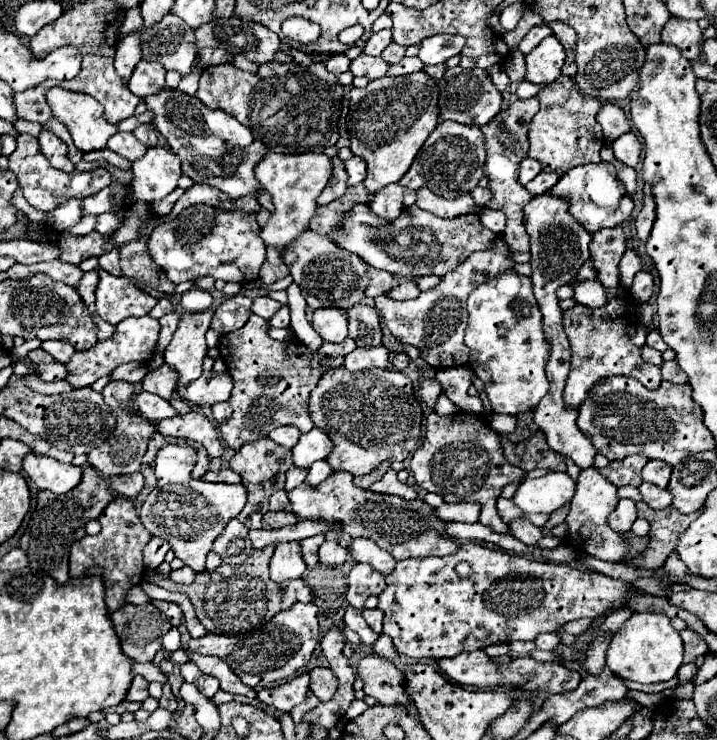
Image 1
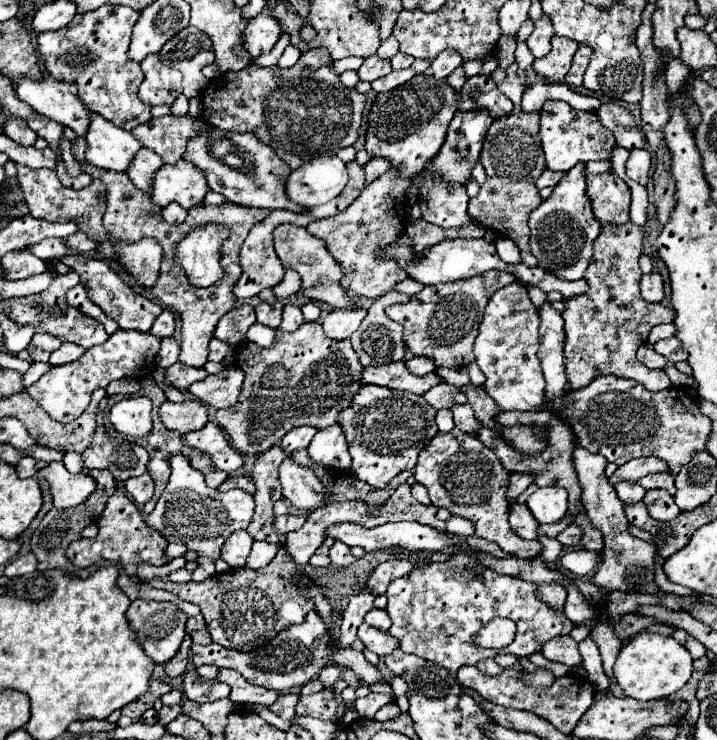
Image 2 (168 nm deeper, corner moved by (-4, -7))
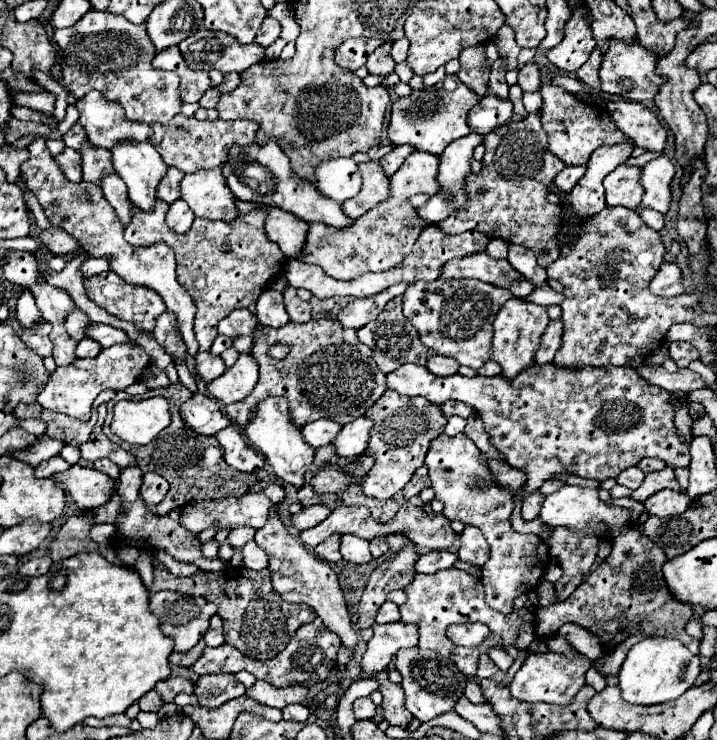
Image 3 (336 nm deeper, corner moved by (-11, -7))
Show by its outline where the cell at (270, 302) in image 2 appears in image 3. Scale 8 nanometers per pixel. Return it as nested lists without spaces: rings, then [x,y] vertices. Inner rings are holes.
[[[266,289],[260,299],[256,301],[256,317],[262,325],[268,327],[282,327],[290,321],[286,309],[284,309],[284,299],[280,291]]]

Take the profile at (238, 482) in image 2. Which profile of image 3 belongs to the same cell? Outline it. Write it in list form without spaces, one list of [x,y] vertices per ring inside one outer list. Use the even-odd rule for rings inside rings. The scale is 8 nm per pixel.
[[[258,481],[254,487],[252,487],[252,491],[262,491],[262,493],[266,493],[268,497],[270,497],[270,501],[272,503],[284,503],[284,489],[282,489],[282,485],[278,485],[278,483],[268,483],[268,481]]]

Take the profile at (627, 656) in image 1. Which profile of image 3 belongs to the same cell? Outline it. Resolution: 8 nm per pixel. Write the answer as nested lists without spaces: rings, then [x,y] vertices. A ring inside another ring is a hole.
[[[646,637],[628,651],[618,673],[618,687],[622,699],[632,705],[658,705],[678,699],[684,691],[688,691],[688,687],[692,687],[700,675],[700,669],[700,659],[680,641],[668,637]]]

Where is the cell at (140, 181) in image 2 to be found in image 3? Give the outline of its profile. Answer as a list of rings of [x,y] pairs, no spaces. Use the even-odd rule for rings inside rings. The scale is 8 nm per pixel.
[[[170,167],[168,175],[162,179],[160,187],[158,187],[158,199],[166,201],[166,203],[174,203],[180,199],[180,181],[184,179],[184,171]]]

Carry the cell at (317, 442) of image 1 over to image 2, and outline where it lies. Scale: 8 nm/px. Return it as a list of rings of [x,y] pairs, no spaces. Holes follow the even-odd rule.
[[[339,425],[317,431],[311,445],[307,447],[307,453],[313,463],[321,463],[325,467],[333,467],[339,471],[349,471],[351,467],[351,455],[347,451],[347,441]]]

